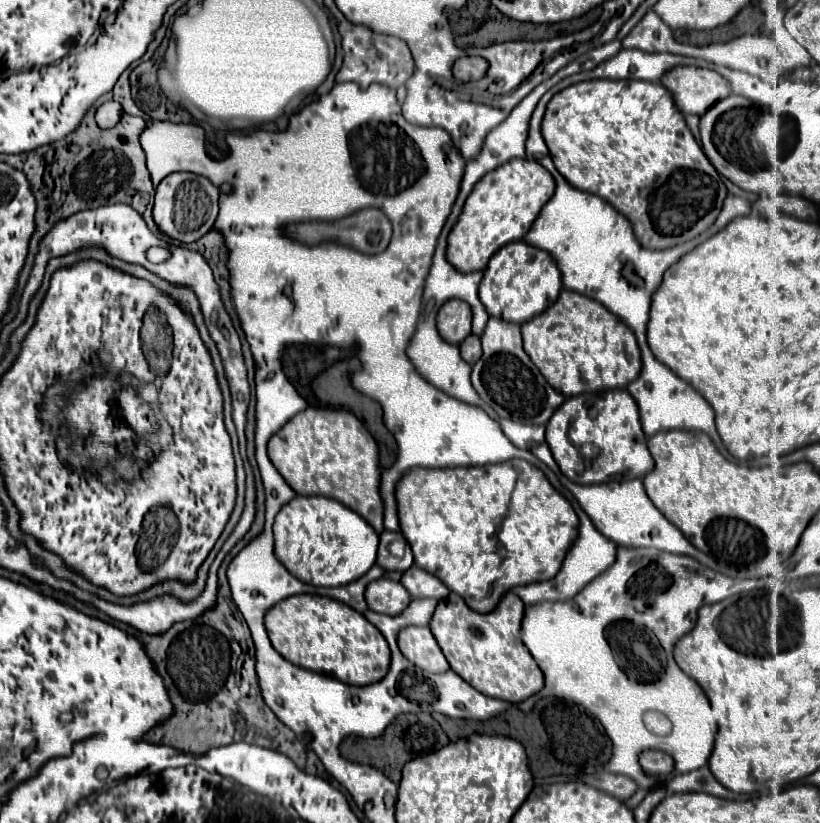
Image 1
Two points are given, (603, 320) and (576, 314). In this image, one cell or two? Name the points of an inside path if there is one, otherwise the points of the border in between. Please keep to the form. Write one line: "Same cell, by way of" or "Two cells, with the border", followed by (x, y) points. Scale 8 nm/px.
Same cell, by way of (596, 326)

